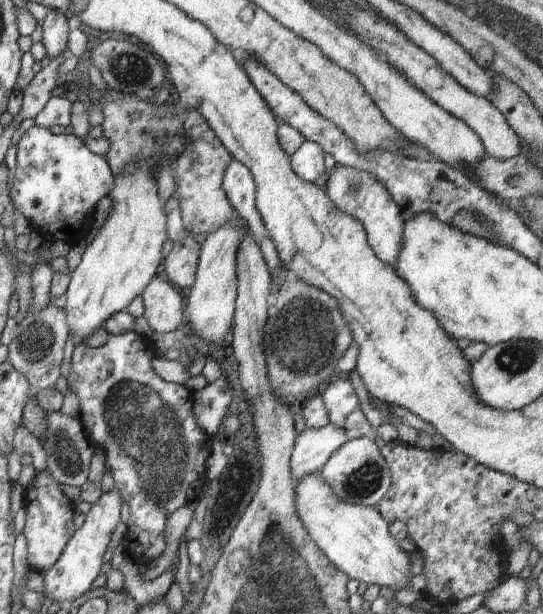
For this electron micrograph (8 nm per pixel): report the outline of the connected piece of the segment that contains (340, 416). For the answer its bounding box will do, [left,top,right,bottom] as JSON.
[321,375,359,428]

